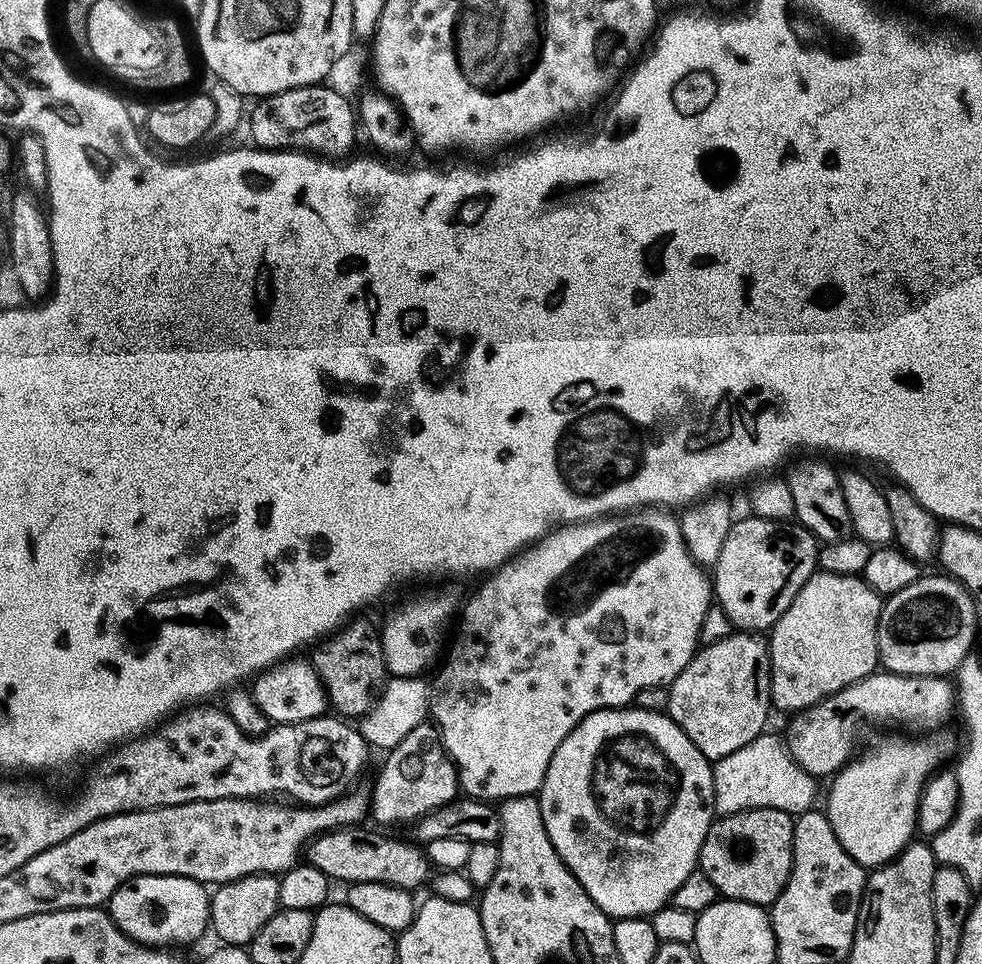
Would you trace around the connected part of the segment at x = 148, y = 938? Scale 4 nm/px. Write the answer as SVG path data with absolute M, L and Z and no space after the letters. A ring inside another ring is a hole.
M135 876L121 886L106 905L112 920L131 940L149 946L180 946L190 944L210 928L210 892L197 880L185 876Z

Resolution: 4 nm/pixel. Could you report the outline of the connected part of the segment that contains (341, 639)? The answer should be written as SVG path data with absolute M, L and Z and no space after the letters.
M364 618L349 619L310 656L311 664L315 666L320 681L324 683L324 693L328 695L329 705L344 718L364 717L376 705L376 699L384 691L390 676L388 663L384 661L384 645L378 635L377 625L375 628L370 621L360 619Z

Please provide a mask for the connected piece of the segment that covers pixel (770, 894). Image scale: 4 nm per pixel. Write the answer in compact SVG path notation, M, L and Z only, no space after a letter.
M738 810L724 814L714 824L714 854L720 860L720 886L717 893L728 894L726 900L741 900L761 906L770 906L782 894L792 869L792 847L788 840L794 842L794 825L788 828L788 821L794 818L790 812L787 816L742 816Z

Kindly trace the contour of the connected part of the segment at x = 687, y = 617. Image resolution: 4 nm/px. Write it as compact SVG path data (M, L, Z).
M656 506L561 526L549 532L543 540L537 540L513 556L485 580L488 581L469 598L468 605L460 616L456 641L453 642L448 657L447 652L443 657L444 665L442 660L436 681L431 681L430 720L440 732L440 741L444 744L448 757L456 763L463 795L487 802L503 802L514 796L539 793L550 766L550 758L554 758L554 750L558 750L562 738L566 738L566 734L570 734L570 730L581 724L586 716L603 708L631 705L635 701L632 699L647 688L656 688L659 684L671 685L672 680L682 674L682 670L701 647L700 631L704 628L708 607L713 607L714 604L713 581L709 573L696 564L686 550L679 519L671 511Z

